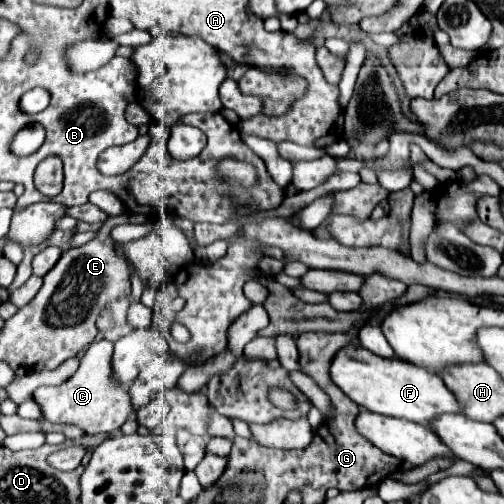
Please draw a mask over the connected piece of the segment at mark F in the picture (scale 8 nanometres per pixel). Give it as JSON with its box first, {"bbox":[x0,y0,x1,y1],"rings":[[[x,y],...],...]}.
{"bbox":[330,345,462,425],"rings":[[[348,345],[336,353],[330,367],[330,379],[354,403],[380,415],[406,419],[420,425],[432,425],[432,421],[444,413],[462,413],[456,395],[448,391],[448,387],[436,373],[424,367],[416,367],[408,361],[400,361],[396,357],[378,357],[368,349],[358,349],[354,345]]]}

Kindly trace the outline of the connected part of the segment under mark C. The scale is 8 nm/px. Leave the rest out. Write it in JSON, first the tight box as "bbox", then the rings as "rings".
{"bbox":[34,341,132,433],"rings":[[[94,341],[80,357],[80,367],[68,381],[56,387],[36,389],[34,401],[40,405],[44,419],[50,423],[74,423],[88,433],[116,433],[124,425],[124,421],[132,415],[132,405],[128,391],[110,381],[112,349],[114,343],[110,341]]]}

